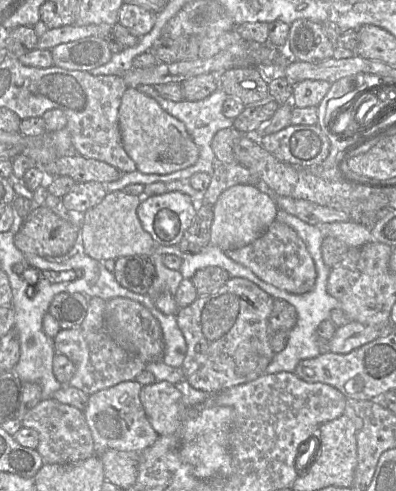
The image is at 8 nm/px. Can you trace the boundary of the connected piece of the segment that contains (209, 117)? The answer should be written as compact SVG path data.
M219 87L215 92L206 97L203 100L199 101L187 101L182 100L180 102L174 102L163 98L161 95L157 97L155 100L163 110L177 118L181 122L184 123L187 132L191 136L192 140L196 144L199 150L199 158L197 162L185 169L178 170L169 174L146 174L142 173L139 170L124 173L122 176L116 180L109 183L106 183L107 193L111 193L113 191L122 191L127 185L130 184L143 184L147 185L155 182L164 182L167 183L169 181L174 180L189 180L190 177L199 172L205 172L210 175L213 174L215 165L216 165L216 157L212 149L212 140L215 134L222 129L226 129L229 127L234 127L234 120L227 118L223 114L223 104L227 98L227 94L225 91Z

